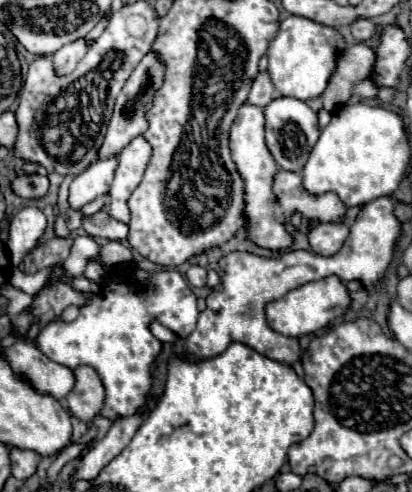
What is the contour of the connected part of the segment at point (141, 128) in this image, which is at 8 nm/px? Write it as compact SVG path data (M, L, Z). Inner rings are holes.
M150 51L142 57L142 61L138 63L138 67L132 71L126 85L122 87L120 95L116 97L114 115L110 119L110 125L108 125L106 139L100 147L100 157L102 159L118 155L136 135L146 133L146 129L148 129L148 119L146 119L148 109L152 109L152 97L154 97L156 89L160 89L162 83L164 83L164 61L160 61L160 57L156 57L156 53Z

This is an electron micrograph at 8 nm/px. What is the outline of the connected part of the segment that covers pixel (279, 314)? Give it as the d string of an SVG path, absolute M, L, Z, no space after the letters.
M332 275L320 281L300 285L288 291L282 299L268 303L266 319L268 319L268 325L276 333L286 335L286 337L302 337L302 335L310 335L328 327L336 317L342 317L350 309L350 305L352 305L352 299L350 299L346 283L340 281L340 277Z

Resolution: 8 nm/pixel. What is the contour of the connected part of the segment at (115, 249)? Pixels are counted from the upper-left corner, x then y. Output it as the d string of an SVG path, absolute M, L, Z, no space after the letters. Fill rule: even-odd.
M108 241L100 249L100 257L96 261L98 263L104 261L104 265L120 265L120 263L132 261L132 253L130 253L130 249L124 243L120 243L120 241Z

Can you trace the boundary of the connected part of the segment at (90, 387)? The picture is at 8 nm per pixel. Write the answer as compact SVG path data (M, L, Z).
M90 365L74 369L76 385L68 393L68 409L82 421L90 421L104 405L104 383Z

